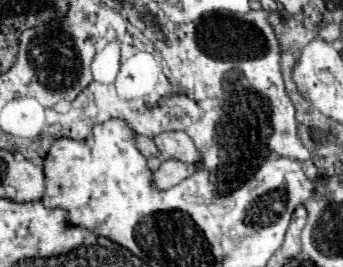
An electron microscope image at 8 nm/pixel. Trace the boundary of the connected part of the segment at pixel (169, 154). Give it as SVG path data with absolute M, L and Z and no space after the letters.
M165 132L165 134L159 134L155 138L155 144L161 150L161 156L165 160L175 158L175 160L181 160L185 164L195 164L195 162L201 160L199 150L195 148L193 140L185 132Z

